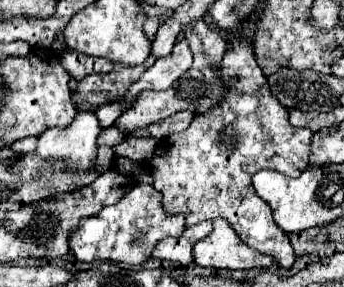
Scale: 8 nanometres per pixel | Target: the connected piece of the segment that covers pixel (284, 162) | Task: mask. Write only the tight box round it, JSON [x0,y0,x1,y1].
[149,35,313,269]

